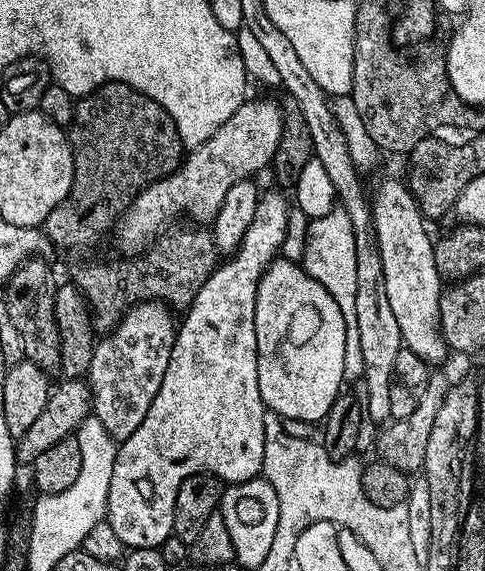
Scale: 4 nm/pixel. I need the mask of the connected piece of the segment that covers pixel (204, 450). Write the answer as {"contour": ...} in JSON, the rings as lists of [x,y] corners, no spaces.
{"contour":[[[265,190],[260,195],[257,207],[255,208],[254,219],[242,236],[237,248],[232,251],[229,258],[220,263],[213,271],[206,283],[200,288],[198,295],[195,296],[188,309],[184,311],[185,319],[180,319],[179,329],[176,331],[169,357],[169,367],[163,376],[163,384],[159,384],[159,392],[155,400],[151,400],[151,408],[147,408],[147,416],[143,416],[143,424],[131,432],[118,445],[117,455],[115,456],[115,468],[111,468],[111,484],[107,492],[107,508],[105,509],[107,521],[111,528],[115,530],[119,540],[125,548],[134,550],[155,550],[168,540],[173,533],[173,513],[175,512],[175,496],[179,492],[179,484],[192,474],[206,473],[213,474],[220,478],[222,483],[229,484],[234,481],[233,466],[245,466],[250,462],[253,468],[259,468],[263,464],[263,448],[265,447],[265,433],[263,432],[263,416],[267,409],[261,400],[259,392],[259,372],[257,371],[257,341],[255,340],[255,300],[257,299],[257,285],[261,283],[261,275],[268,269],[271,262],[281,254],[281,245],[284,243],[284,236],[288,230],[288,214],[291,202],[281,194],[276,194],[273,190]]]}

